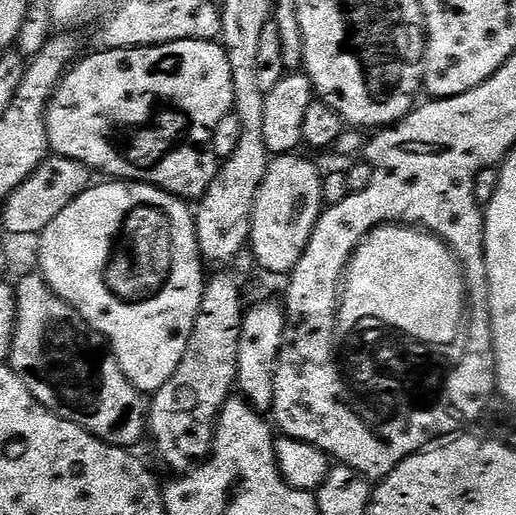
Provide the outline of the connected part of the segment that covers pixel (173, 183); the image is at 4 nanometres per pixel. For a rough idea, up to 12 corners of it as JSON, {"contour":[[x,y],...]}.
{"contour":[[221,42],[79,58],[53,154],[201,200],[234,110]]}

